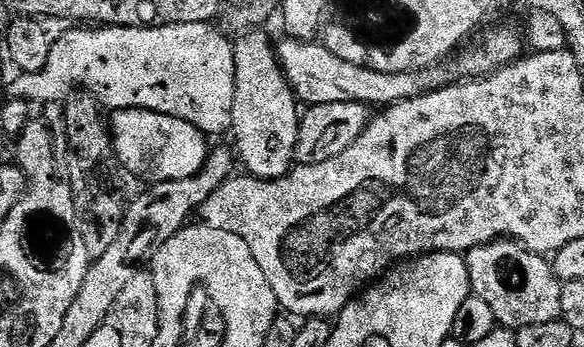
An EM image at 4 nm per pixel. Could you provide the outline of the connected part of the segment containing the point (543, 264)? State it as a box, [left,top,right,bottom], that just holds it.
[465,239,562,331]

